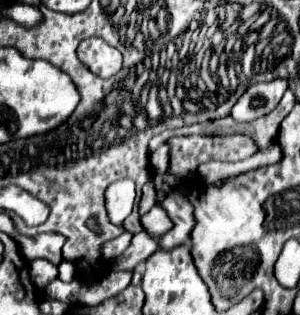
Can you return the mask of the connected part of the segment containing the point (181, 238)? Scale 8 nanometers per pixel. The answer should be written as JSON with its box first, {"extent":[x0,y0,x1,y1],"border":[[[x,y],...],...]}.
{"extent":[160,194,194,248],"border":[[[166,194],[160,206],[166,210],[168,218],[174,224],[166,234],[160,236],[160,248],[176,248],[188,240],[194,228],[192,204],[184,194]]]}

